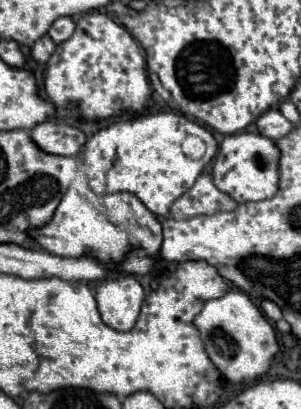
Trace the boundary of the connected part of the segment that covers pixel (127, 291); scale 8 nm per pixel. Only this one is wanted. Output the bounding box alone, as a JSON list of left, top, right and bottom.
[96,275,144,331]

